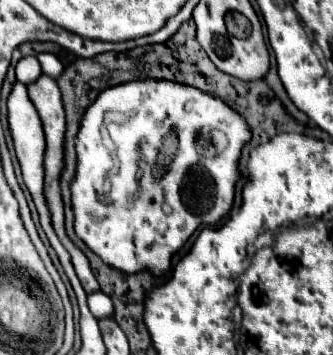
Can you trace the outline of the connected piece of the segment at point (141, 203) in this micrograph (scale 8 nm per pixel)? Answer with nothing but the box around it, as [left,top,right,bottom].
[71,78,251,276]

